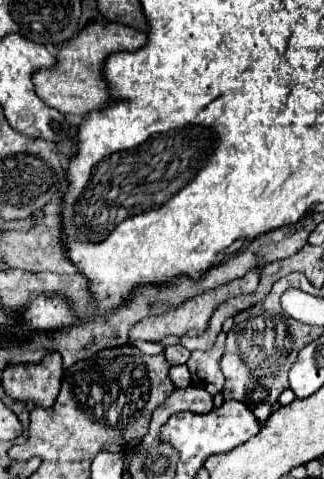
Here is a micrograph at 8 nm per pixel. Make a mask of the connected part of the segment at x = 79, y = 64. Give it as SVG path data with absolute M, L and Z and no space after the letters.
M93 21L58 51L54 67L34 71L34 91L48 107L54 107L64 115L86 115L94 109L104 109L110 101L110 89L100 71L106 57L114 51L136 51L144 43L146 35L134 27L110 21Z

